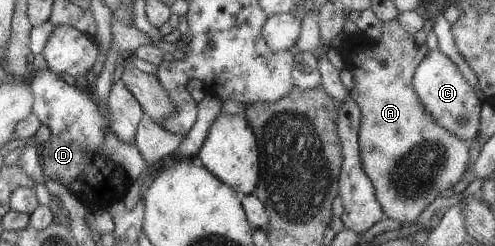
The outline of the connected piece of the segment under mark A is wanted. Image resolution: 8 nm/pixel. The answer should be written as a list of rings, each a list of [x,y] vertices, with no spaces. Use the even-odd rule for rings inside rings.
[[[393,19],[383,23],[382,36],[373,40],[361,31],[346,35],[346,44],[341,48],[345,56],[345,68],[355,75],[355,87],[350,92],[360,106],[360,155],[364,173],[371,179],[375,196],[382,206],[385,216],[411,226],[431,202],[443,190],[453,188],[468,168],[469,146],[437,121],[423,108],[412,85],[415,69],[428,50],[424,45],[417,46],[413,36],[401,28]]]

